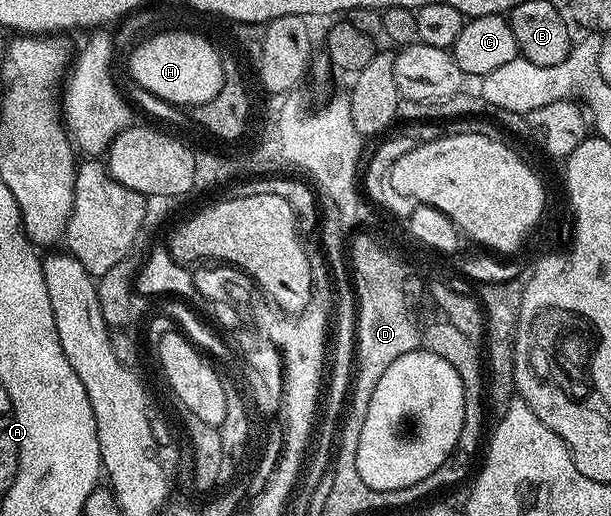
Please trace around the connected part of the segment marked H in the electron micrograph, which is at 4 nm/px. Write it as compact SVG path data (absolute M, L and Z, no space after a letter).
M166 34L166 38L153 38L146 42L146 46L132 51L128 62L130 80L174 106L180 107L183 102L202 102L224 84L214 50L210 50L206 42L198 42L198 38L186 38L186 34Z

